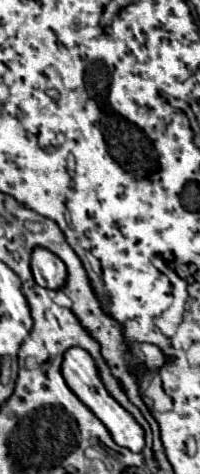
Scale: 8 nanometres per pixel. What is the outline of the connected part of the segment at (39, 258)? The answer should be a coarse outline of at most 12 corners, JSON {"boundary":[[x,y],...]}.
{"boundary":[[45,248],[33,250],[35,282],[57,290],[67,280],[65,264]]}

